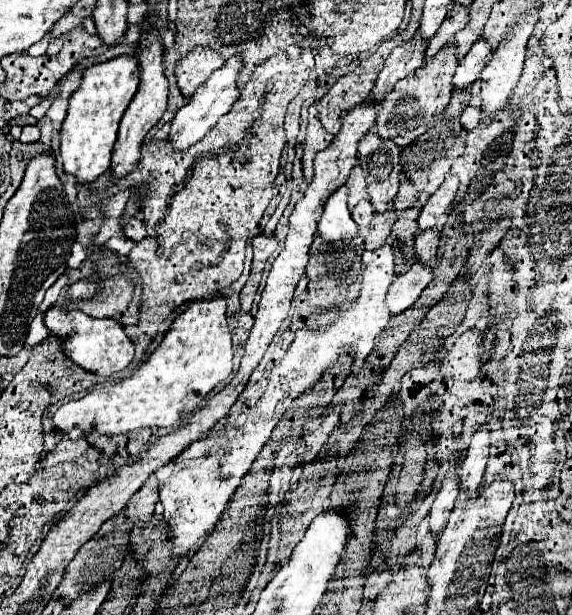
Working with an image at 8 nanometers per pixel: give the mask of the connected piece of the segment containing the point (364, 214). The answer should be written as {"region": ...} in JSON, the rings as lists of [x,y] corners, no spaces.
{"region":[[[366,197],[366,199],[362,199],[362,201],[356,205],[356,209],[352,211],[352,215],[354,215],[354,219],[356,219],[356,217],[360,217],[360,219],[362,219],[362,223],[370,225],[370,217],[374,215],[374,207],[372,207],[372,203],[368,201],[368,197]]]}

